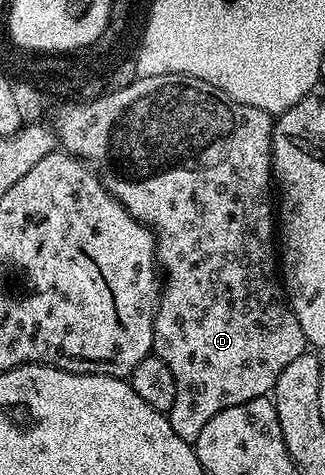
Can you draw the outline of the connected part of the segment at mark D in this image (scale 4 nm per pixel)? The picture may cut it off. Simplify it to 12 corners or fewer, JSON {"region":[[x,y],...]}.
{"region":[[147,79],[56,115],[156,236],[174,433],[305,354],[274,116]]}

